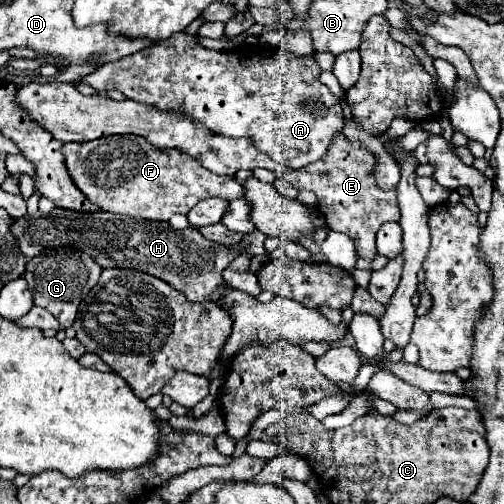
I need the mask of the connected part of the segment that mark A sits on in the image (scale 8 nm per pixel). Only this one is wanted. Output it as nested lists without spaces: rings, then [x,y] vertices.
[[[175,33],[175,37],[171,37],[169,41],[151,45],[147,49],[141,49],[139,53],[105,63],[103,67],[89,73],[89,77],[83,77],[81,83],[89,83],[99,91],[117,89],[129,99],[153,105],[159,111],[177,111],[203,125],[211,133],[227,137],[249,137],[259,151],[263,151],[283,167],[299,169],[309,163],[321,161],[321,157],[327,155],[327,147],[331,145],[333,137],[341,133],[345,119],[337,99],[319,81],[321,67],[311,55],[297,57],[283,49],[275,53],[259,45],[241,45],[233,51],[221,53],[199,45],[197,37],[199,35]]]

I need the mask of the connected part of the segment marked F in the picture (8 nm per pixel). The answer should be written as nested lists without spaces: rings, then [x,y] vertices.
[[[109,135],[87,143],[65,143],[63,145],[65,165],[75,181],[77,189],[101,211],[111,211],[119,215],[133,215],[151,221],[169,221],[175,213],[189,213],[201,199],[225,197],[239,199],[243,197],[243,185],[235,177],[221,177],[199,165],[195,157],[187,157],[179,149],[159,149],[139,135]]]

